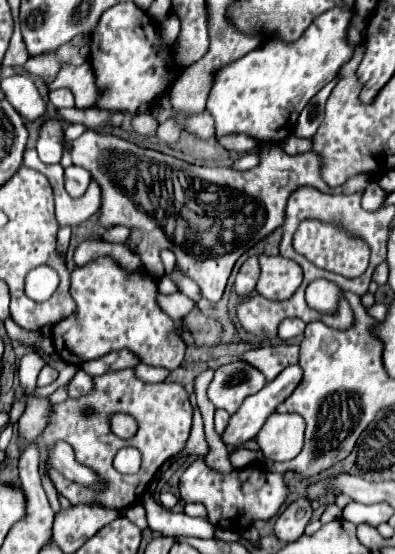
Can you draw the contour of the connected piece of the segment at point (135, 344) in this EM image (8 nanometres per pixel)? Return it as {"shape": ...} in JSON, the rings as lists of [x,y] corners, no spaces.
{"shape":[[[98,258],[92,264],[86,266],[76,266],[70,278],[70,292],[72,298],[76,300],[76,312],[64,320],[54,324],[52,328],[52,340],[56,346],[56,352],[74,366],[80,366],[88,360],[100,358],[108,352],[114,350],[122,350],[128,348],[132,350],[144,364],[152,364],[152,366],[166,366],[170,370],[176,370],[184,358],[184,342],[176,336],[176,324],[158,308],[156,302],[156,282],[152,276],[148,276],[146,272],[136,272],[130,274],[126,270],[122,270],[116,262],[112,262],[110,258]]]}

